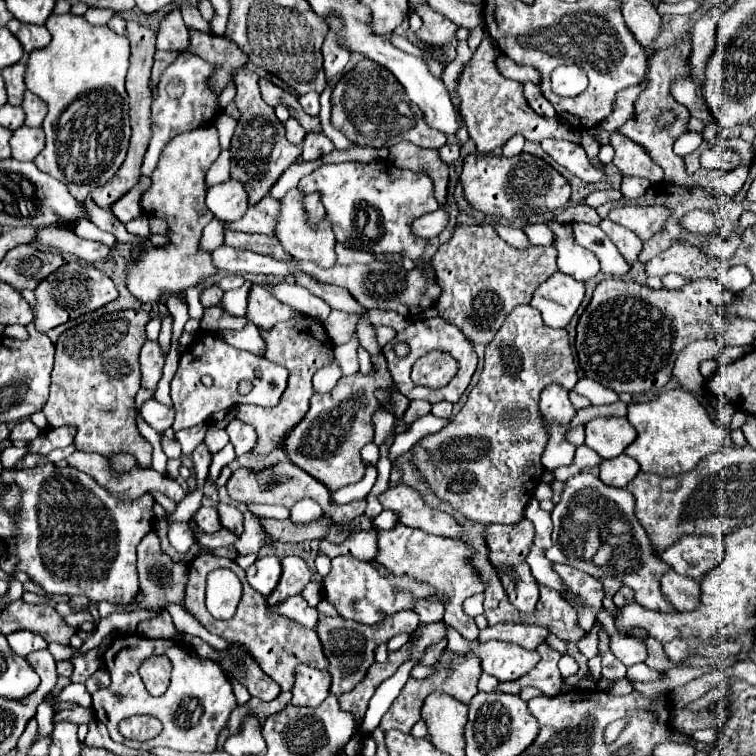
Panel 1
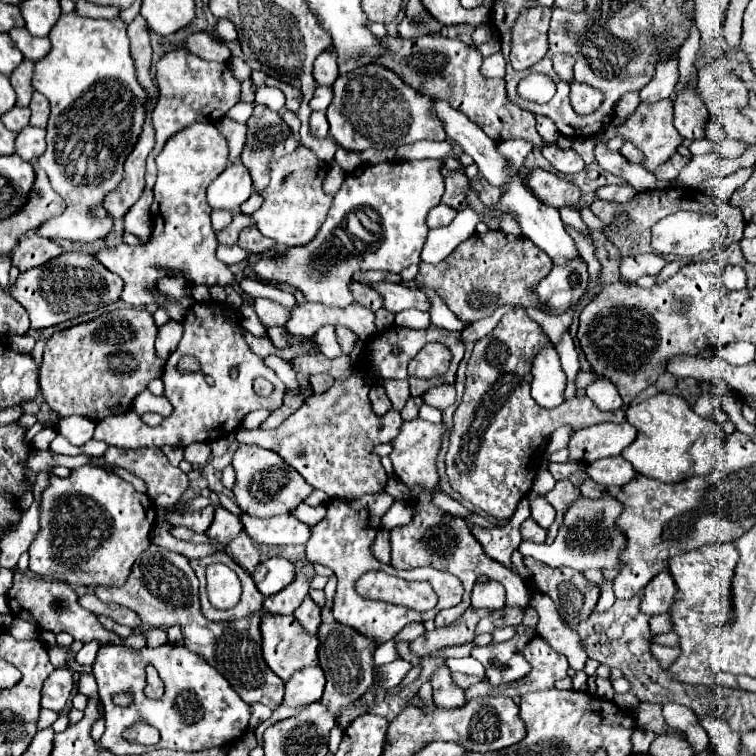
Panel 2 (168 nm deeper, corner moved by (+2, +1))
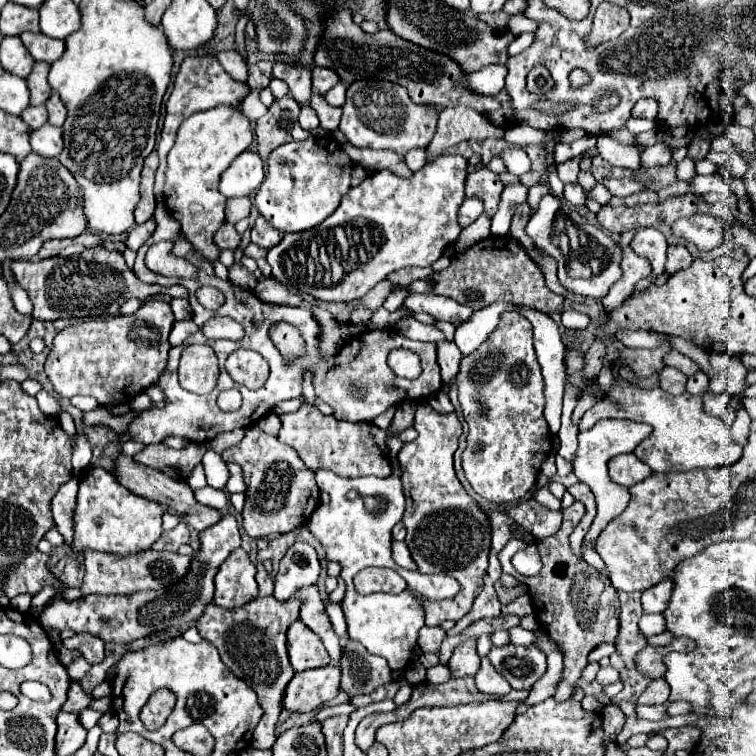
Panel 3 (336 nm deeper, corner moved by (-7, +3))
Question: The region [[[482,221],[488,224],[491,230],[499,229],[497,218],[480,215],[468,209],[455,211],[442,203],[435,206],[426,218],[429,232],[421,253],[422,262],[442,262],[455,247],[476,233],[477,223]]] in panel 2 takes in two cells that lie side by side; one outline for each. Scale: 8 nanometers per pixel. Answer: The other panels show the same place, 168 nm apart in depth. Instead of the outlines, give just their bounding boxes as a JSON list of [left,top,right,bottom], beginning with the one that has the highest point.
[[426,203,458,229],[421,209,500,264]]

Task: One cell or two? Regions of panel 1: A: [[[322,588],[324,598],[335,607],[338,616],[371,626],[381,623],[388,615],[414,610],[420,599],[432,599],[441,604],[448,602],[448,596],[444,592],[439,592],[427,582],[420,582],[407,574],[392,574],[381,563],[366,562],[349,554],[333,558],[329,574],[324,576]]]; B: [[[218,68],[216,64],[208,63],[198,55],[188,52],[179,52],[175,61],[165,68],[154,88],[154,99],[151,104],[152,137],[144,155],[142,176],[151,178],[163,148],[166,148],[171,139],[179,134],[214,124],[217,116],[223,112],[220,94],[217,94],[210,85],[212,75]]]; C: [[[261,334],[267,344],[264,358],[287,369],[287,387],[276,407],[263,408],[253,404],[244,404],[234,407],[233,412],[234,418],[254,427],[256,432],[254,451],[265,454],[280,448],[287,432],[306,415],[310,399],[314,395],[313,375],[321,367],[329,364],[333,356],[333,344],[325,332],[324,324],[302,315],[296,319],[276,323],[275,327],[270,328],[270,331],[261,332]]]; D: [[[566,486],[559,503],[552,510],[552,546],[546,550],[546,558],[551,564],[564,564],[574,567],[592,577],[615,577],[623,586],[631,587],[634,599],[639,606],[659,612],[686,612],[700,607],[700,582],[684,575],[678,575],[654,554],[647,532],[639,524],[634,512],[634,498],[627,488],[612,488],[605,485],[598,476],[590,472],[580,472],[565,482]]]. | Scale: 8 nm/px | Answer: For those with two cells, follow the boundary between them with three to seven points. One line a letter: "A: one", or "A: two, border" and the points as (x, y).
A: one
B: one
C: one
D: two, border (669, 567), (661, 576), (659, 588), (664, 598), (675, 610)

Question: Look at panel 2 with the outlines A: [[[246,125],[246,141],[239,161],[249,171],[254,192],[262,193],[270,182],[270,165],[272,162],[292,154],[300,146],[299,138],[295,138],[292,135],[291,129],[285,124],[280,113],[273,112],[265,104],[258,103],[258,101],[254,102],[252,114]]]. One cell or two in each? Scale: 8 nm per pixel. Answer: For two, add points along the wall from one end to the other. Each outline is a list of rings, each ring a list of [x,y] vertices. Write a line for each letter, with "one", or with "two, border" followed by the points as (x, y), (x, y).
A: one

